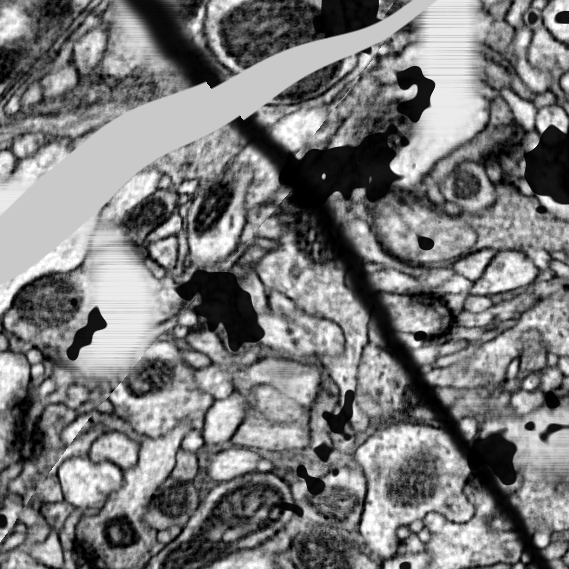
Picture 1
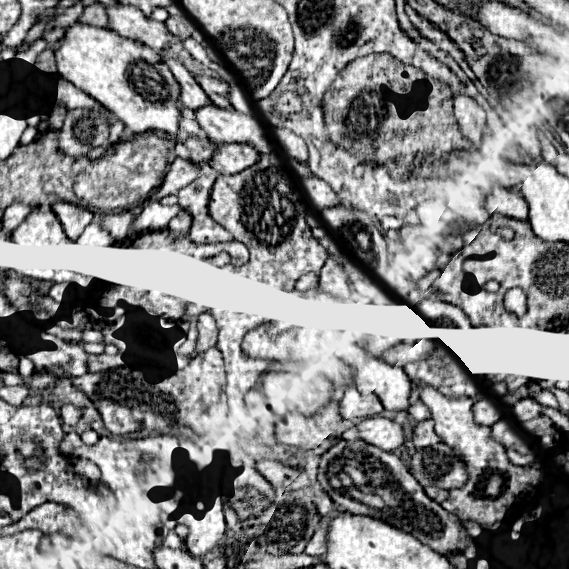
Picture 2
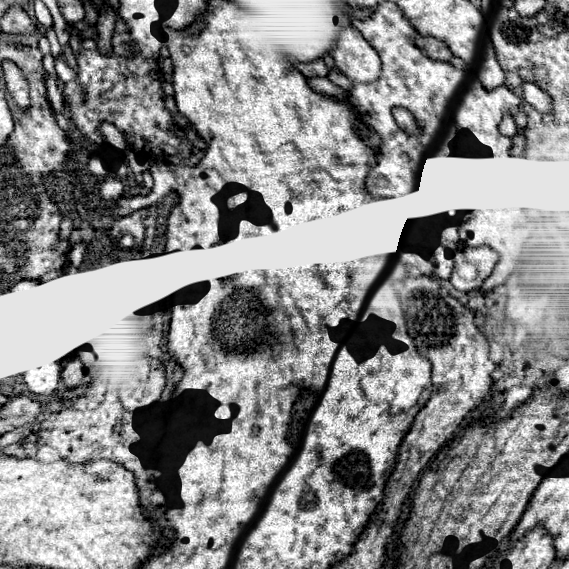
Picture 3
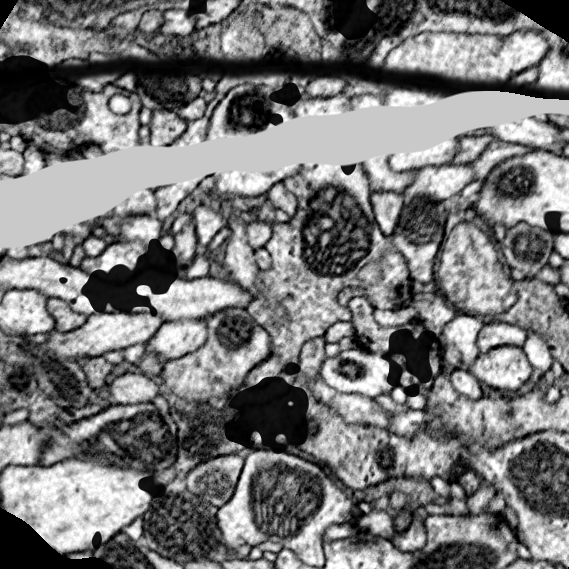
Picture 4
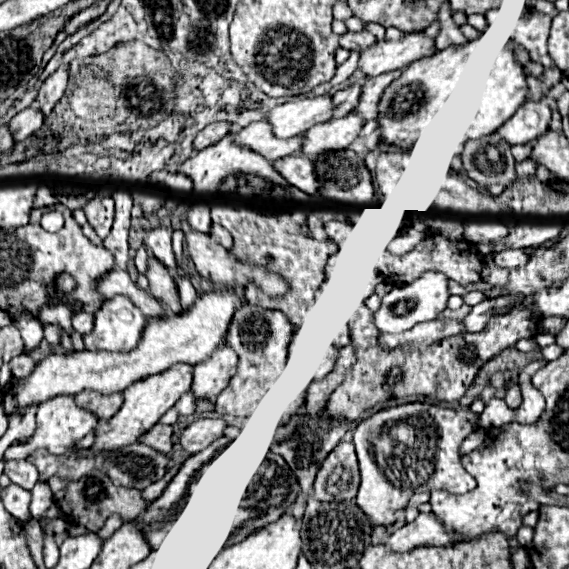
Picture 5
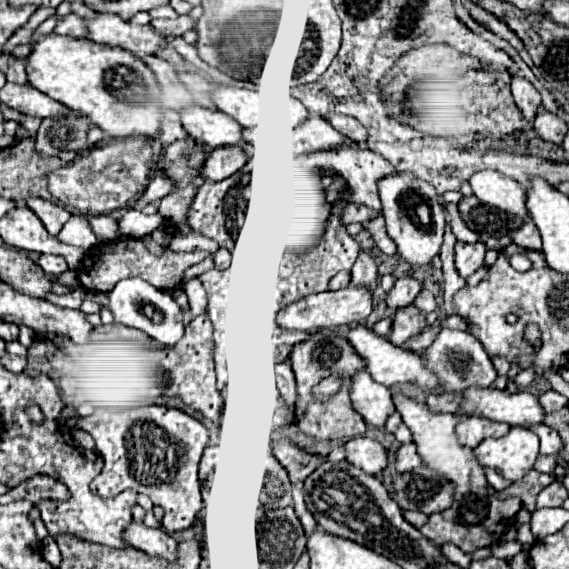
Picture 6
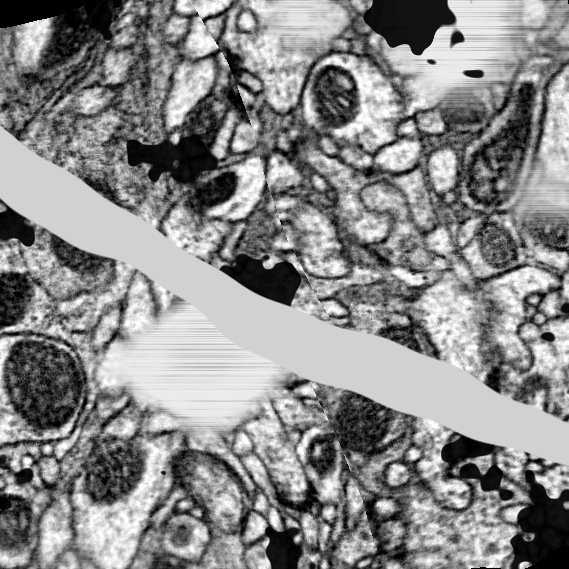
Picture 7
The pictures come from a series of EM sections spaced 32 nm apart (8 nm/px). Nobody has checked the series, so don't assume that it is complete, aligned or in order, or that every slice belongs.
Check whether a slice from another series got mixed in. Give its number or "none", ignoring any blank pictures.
3

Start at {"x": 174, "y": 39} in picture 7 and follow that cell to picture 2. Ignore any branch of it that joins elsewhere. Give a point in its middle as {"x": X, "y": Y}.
{"x": 568, "y": 166}

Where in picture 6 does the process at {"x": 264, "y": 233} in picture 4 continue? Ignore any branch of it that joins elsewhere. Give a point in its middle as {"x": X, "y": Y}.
{"x": 364, "y": 272}

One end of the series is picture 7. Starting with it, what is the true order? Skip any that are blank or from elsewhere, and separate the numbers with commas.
7, 1, 2, 6, 5, 4

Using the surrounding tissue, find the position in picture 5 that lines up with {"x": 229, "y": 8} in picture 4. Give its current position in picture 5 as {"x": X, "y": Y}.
{"x": 63, "y": 78}

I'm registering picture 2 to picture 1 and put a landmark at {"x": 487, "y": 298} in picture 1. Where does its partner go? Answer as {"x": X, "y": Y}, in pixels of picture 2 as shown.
{"x": 53, "y": 285}

